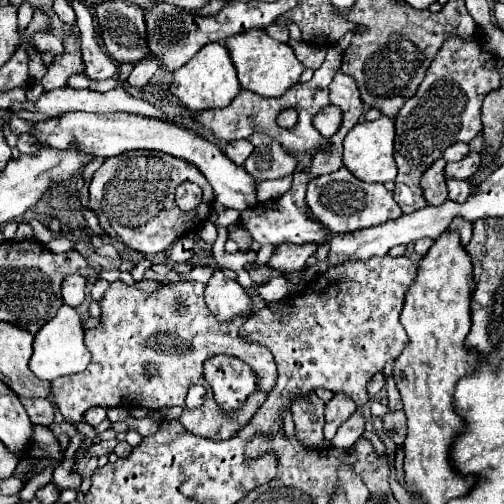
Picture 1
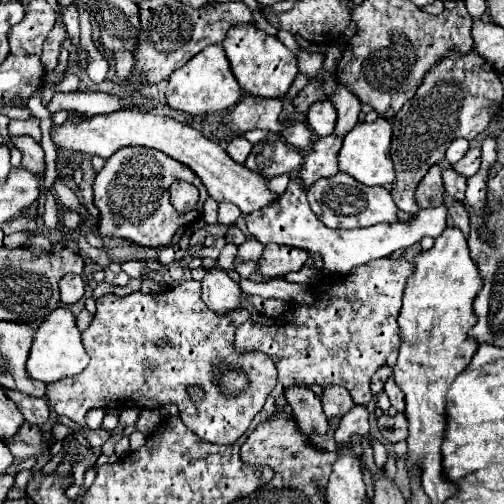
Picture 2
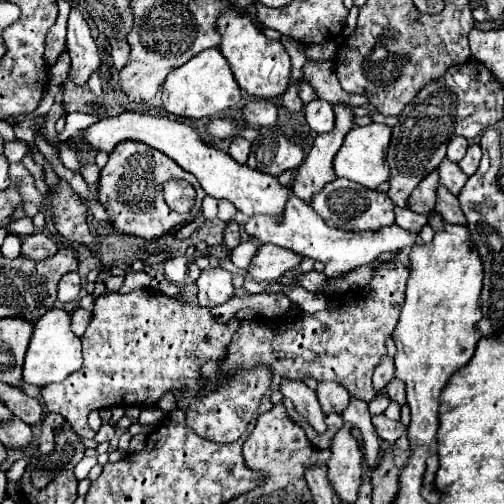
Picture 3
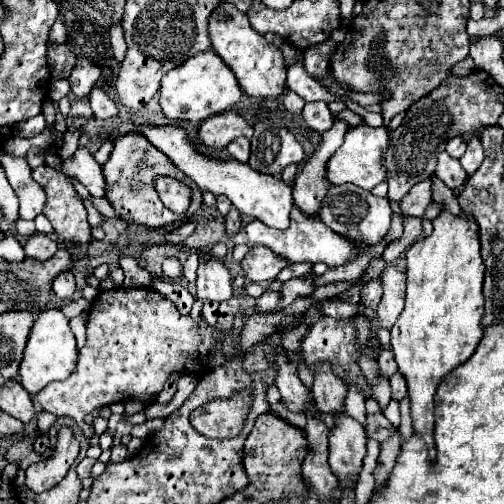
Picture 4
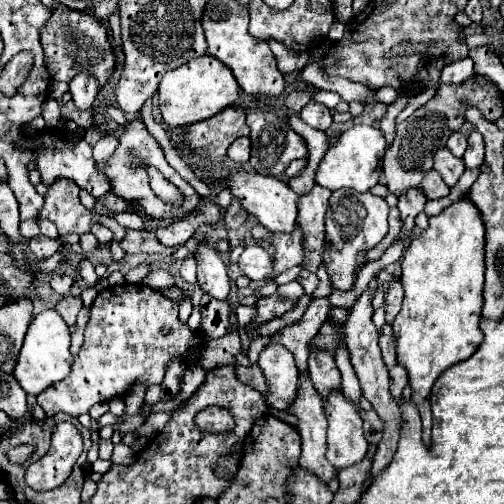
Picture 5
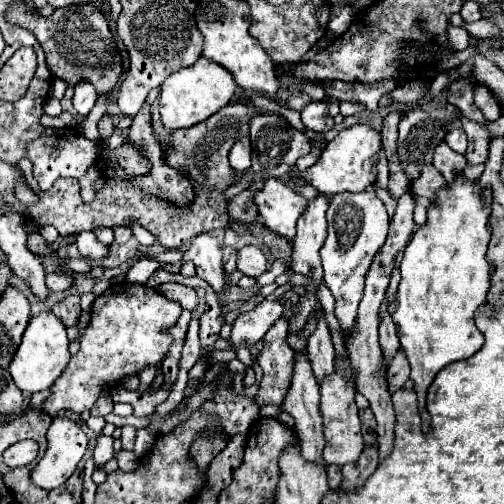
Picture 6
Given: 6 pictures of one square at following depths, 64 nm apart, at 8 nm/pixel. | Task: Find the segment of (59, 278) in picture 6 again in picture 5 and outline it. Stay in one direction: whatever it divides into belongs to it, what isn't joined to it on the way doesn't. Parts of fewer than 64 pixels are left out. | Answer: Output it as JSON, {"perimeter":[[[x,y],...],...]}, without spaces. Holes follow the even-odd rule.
{"perimeter":[[[52,274],[52,280],[50,280],[50,286],[54,292],[58,292],[60,296],[66,296],[72,288],[74,280],[72,276],[66,276],[66,274]]]}

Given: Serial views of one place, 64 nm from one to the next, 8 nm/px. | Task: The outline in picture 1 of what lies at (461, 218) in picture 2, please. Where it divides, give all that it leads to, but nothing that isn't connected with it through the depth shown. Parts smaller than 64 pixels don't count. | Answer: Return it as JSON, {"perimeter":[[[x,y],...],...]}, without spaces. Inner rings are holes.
{"perimeter":[[[456,218],[456,220],[452,220],[452,224],[450,224],[448,230],[450,232],[456,232],[460,236],[460,244],[462,246],[466,246],[470,242],[470,236],[472,236],[472,224],[470,222]]]}

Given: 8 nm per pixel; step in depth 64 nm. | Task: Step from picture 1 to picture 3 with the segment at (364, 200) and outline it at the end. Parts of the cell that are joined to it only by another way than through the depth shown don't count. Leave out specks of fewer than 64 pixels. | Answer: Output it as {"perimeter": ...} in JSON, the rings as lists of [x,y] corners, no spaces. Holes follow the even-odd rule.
{"perimeter":[[[336,178],[328,182],[320,192],[316,192],[310,200],[310,206],[318,212],[318,216],[328,224],[342,230],[376,230],[380,226],[394,222],[394,204],[386,192],[368,190],[348,178]]]}

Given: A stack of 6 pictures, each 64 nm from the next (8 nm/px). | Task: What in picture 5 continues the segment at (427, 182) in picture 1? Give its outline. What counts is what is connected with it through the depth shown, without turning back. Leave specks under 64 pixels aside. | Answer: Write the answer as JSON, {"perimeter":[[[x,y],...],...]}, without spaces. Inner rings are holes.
{"perimeter":[[[412,188],[412,192],[406,192],[404,196],[398,198],[398,210],[400,210],[400,218],[402,218],[402,232],[400,232],[400,238],[406,238],[412,228],[414,228],[414,218],[424,210],[424,204],[426,204],[426,194],[422,188]]]}

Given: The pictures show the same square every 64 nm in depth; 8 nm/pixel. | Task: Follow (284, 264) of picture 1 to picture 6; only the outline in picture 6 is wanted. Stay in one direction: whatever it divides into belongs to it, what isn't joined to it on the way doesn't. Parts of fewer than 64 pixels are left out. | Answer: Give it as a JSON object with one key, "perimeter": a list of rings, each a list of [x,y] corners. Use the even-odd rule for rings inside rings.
{"perimeter":[[[244,246],[242,250],[238,250],[238,264],[236,264],[236,268],[244,276],[258,278],[260,274],[264,274],[268,270],[268,260],[266,260],[264,252],[258,246]]]}

